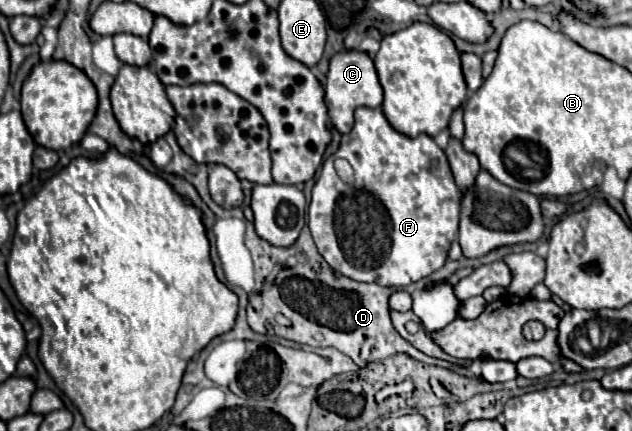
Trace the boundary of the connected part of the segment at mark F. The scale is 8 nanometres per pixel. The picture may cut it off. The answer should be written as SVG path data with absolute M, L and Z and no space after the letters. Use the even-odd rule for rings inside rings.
M357 108L355 126L349 134L349 146L341 146L333 156L323 162L319 180L313 186L309 204L309 230L319 254L339 274L357 282L375 282L379 286L403 288L439 270L449 254L451 242L459 228L459 202L461 192L453 180L445 152L433 142L431 136L421 134L409 138L399 134L387 122L381 108ZM335 156L343 156L355 168L353 188L345 184L335 168Z

